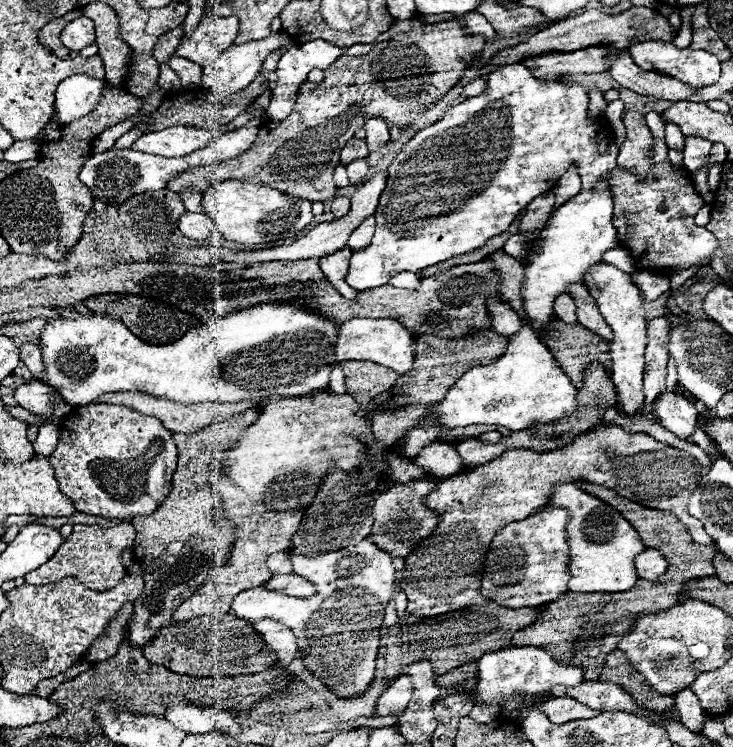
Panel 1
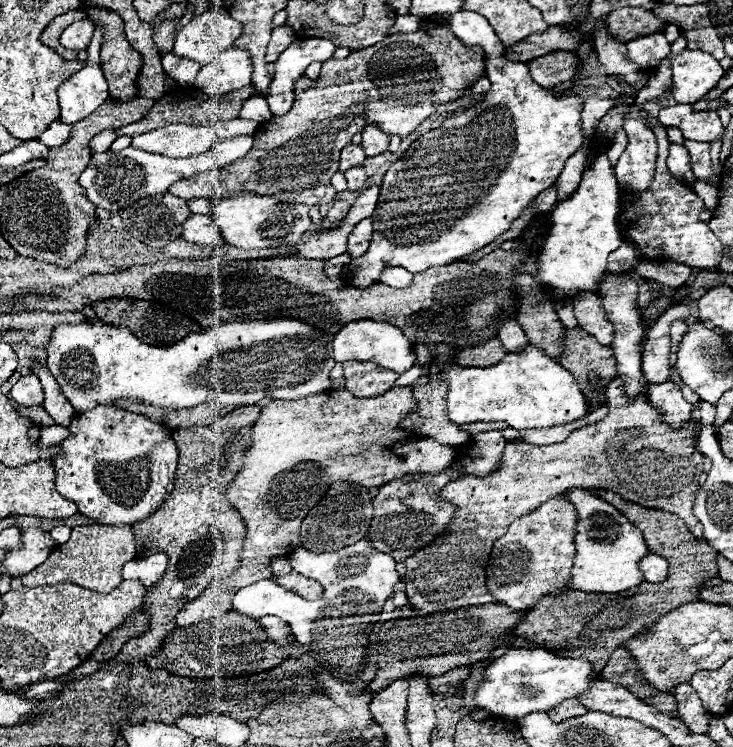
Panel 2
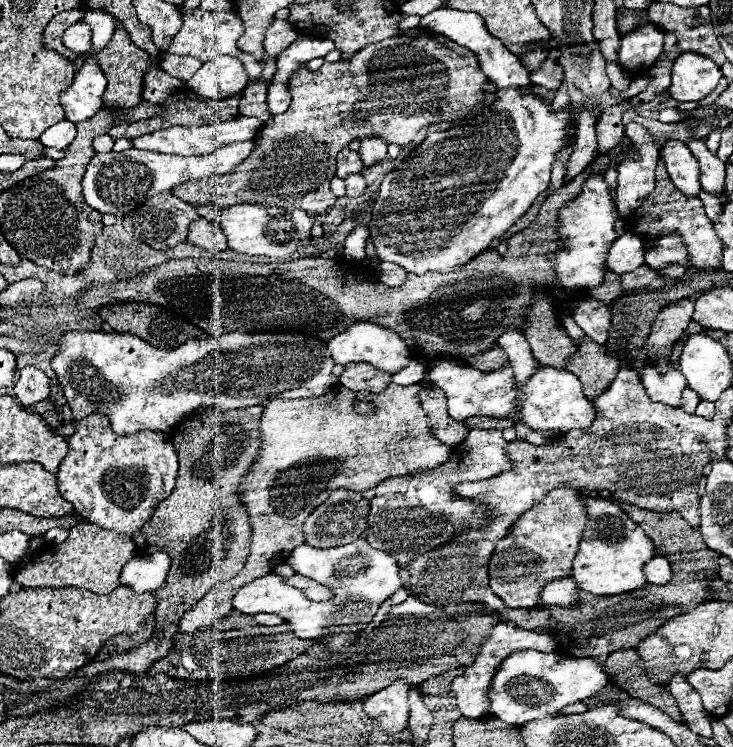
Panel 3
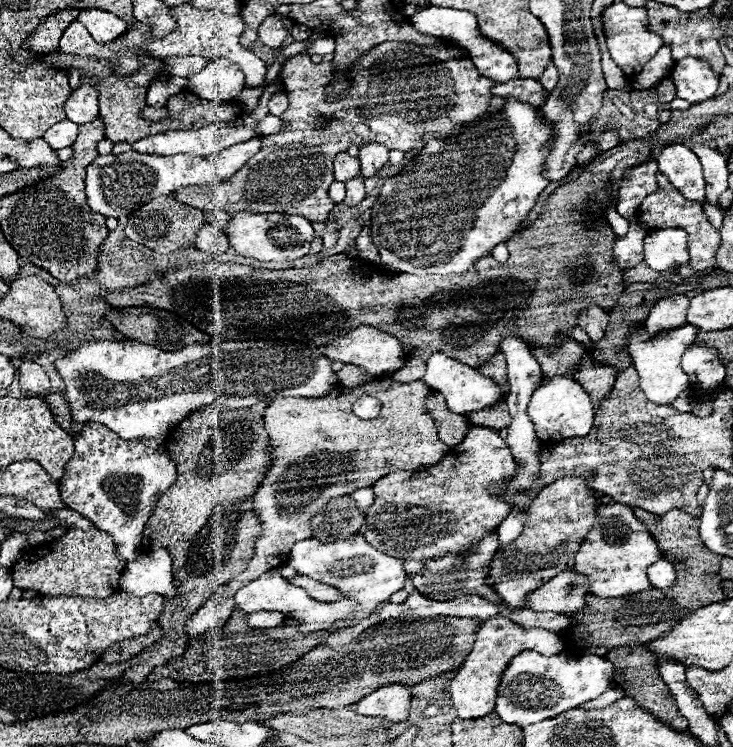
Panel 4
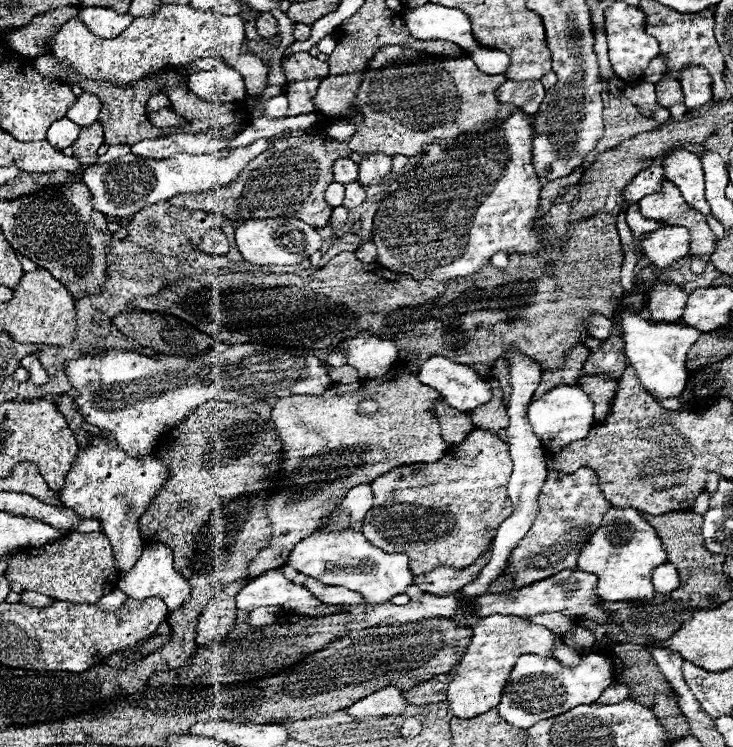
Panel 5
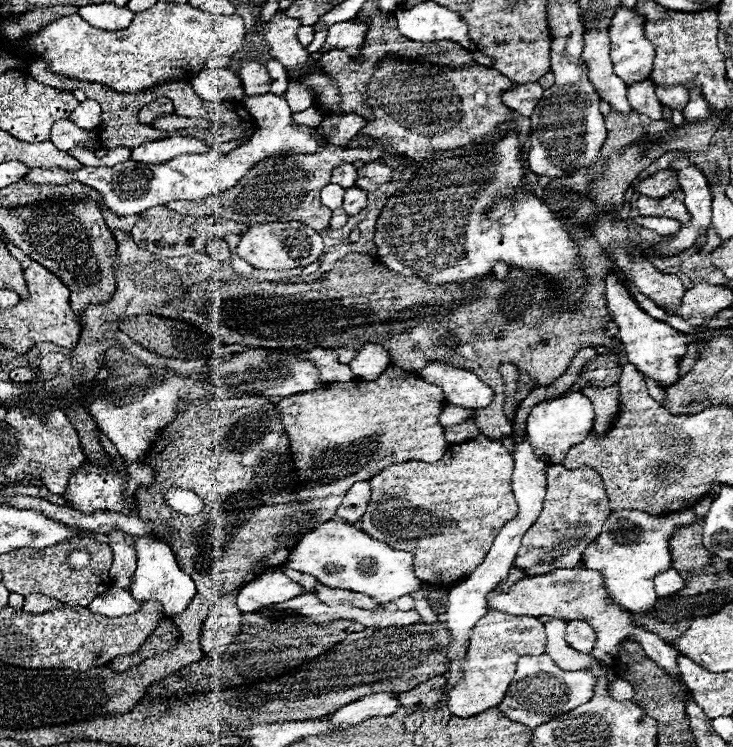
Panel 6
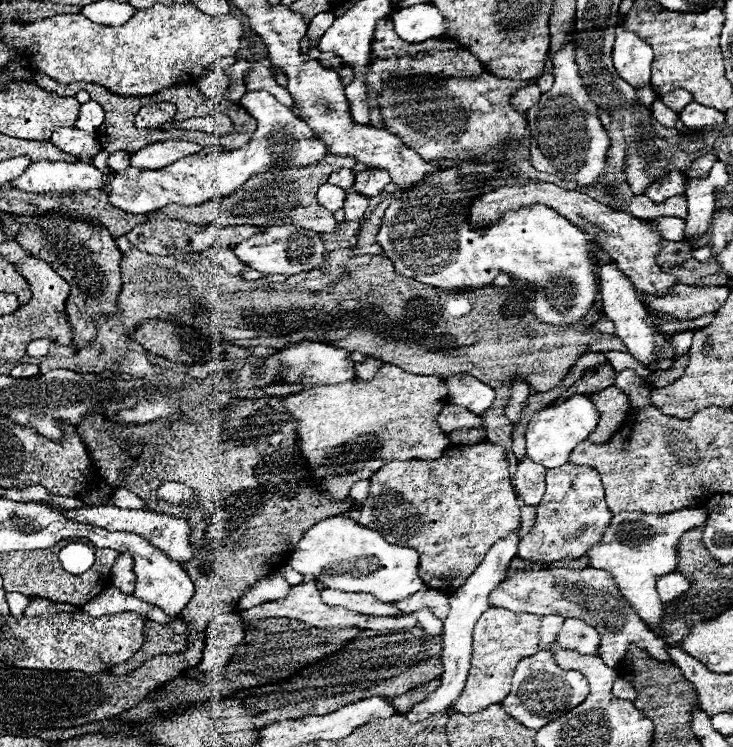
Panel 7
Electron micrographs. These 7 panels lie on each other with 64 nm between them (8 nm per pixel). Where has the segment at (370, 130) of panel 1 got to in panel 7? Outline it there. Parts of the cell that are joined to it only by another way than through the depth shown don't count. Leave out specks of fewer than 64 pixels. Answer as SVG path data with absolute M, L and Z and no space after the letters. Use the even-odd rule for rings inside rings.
M368 168L368 170L356 174L354 190L364 196L376 196L386 188L388 182L390 182L390 174L386 170L370 170Z

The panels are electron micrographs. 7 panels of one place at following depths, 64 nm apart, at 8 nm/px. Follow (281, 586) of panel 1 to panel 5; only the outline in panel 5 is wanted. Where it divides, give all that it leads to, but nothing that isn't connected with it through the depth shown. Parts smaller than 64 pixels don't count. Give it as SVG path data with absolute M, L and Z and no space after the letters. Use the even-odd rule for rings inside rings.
M308 578L302 584L306 590L312 592L314 598L318 598L324 604L346 604L346 606L360 606L364 604L364 598L356 592L350 592L346 588L338 588L338 586L326 586L314 578Z

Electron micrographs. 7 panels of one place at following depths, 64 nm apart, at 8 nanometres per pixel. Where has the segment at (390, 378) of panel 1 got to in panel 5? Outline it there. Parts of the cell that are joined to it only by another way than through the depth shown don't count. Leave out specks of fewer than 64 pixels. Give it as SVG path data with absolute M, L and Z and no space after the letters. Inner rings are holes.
M328 366L328 374L330 378L336 382L336 384L352 384L352 382L358 382L360 376L358 376L358 370L352 368L352 366L340 366L340 368L330 368Z

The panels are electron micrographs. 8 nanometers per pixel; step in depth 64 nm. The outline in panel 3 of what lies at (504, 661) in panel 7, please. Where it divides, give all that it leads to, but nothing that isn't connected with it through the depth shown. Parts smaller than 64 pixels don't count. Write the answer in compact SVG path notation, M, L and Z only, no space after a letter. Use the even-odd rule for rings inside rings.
M502 622L498 626L492 628L492 634L488 640L484 640L484 644L480 646L478 658L474 660L474 664L470 664L464 672L464 676L454 678L452 682L452 692L456 694L458 700L458 708L462 710L462 716L466 718L482 718L490 714L490 706L486 700L486 688L492 682L492 674L496 672L498 664L510 656L512 652L520 652L520 650L540 650L540 652L556 652L556 642L552 636L548 634L538 634L538 632L530 632L530 630L522 630L512 622Z

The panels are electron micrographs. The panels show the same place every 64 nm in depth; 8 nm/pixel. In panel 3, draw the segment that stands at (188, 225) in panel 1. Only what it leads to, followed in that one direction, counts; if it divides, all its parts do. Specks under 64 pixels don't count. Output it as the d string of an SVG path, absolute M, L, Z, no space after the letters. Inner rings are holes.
M198 216L196 222L192 222L190 232L188 232L188 242L204 250L226 250L228 248L222 228L202 216Z

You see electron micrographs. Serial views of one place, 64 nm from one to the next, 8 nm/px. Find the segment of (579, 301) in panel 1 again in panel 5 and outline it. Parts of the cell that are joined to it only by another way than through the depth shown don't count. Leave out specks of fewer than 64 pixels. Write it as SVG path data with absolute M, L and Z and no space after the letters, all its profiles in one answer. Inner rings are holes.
M594 314L592 318L584 320L584 326L588 326L588 332L592 338L596 340L604 340L610 336L610 328L612 328L612 320L604 318L600 314Z

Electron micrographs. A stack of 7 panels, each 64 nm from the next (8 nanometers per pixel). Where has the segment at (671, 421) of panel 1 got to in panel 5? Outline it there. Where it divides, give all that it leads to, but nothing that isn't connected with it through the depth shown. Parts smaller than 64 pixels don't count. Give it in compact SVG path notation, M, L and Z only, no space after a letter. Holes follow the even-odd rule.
M628 310L622 312L622 328L626 356L630 364L636 368L636 374L644 390L648 390L648 394L656 400L680 396L690 376L690 372L684 368L686 352L692 346L692 342L698 340L700 330L684 324L652 324L646 318Z

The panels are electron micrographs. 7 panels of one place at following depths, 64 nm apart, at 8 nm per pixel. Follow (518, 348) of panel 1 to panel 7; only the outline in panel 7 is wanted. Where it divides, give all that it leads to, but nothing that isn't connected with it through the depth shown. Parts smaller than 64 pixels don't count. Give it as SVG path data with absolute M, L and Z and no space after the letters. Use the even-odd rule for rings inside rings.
M452 374L440 380L448 386L448 402L464 406L474 414L482 414L494 402L494 388L470 374ZM574 394L566 402L558 406L550 404L530 416L528 434L526 434L526 452L532 460L544 464L546 468L556 468L568 462L570 450L576 448L580 442L584 442L592 434L596 424L598 424L598 410L590 402L590 398Z

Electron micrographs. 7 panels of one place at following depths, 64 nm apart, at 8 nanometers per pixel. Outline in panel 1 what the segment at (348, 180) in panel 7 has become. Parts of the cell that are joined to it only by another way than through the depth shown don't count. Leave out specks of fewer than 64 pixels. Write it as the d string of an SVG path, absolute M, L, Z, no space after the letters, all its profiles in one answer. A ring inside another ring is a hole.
M350 138L346 142L346 146L342 148L342 164L346 166L348 162L352 160L358 160L358 158L366 158L370 152L368 152L368 144L364 140L358 140L358 138Z

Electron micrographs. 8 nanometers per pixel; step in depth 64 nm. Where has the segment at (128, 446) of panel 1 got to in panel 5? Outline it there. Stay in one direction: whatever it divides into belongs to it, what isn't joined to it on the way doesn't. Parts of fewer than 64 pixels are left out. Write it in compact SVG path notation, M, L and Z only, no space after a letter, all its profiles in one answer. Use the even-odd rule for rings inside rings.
M102 430L102 436L92 434L90 444L80 446L60 490L60 502L78 514L84 514L84 518L96 518L102 522L102 530L112 542L118 572L124 576L144 550L144 540L138 532L140 518L148 510L148 502L152 502L166 480L168 468L154 454L132 458L118 448L118 442L114 442L108 430Z

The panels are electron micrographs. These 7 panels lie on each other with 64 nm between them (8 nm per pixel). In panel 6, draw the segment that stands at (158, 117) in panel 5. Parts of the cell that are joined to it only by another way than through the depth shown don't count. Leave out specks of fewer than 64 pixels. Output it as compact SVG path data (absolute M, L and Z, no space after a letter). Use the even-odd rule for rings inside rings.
M166 114L166 116L156 118L156 122L152 122L152 126L158 130L180 130L180 128L206 128L212 124L202 118L180 118L176 114Z

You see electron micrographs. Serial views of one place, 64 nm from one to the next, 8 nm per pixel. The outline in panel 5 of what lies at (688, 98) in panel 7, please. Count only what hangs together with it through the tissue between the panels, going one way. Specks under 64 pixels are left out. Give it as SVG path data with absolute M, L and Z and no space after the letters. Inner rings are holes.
M662 78L656 84L656 96L658 96L658 104L662 104L664 108L668 108L668 106L684 100L680 82L678 80L672 80L672 78Z

